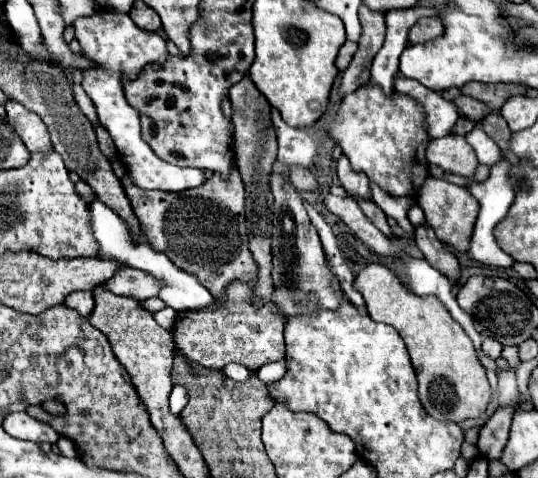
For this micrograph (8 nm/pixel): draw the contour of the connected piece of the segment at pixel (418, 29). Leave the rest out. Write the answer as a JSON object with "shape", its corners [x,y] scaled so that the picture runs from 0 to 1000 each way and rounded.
{"shape":[[[781,38],[758,67],[758,88],[777,92],[822,71],[822,46],[814,38]]]}

